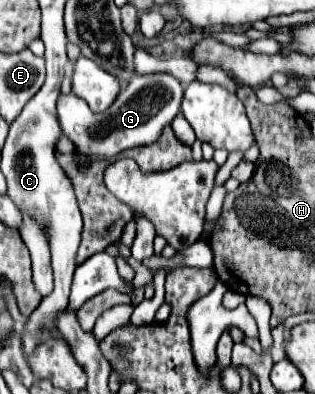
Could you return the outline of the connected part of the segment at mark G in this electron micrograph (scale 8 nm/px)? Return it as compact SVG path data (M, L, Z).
M145 74L133 76L105 114L93 114L85 100L73 94L60 94L57 112L63 134L77 146L81 154L99 160L111 160L127 148L155 142L161 136L163 128L169 126L181 112L181 96L183 86L171 74Z

